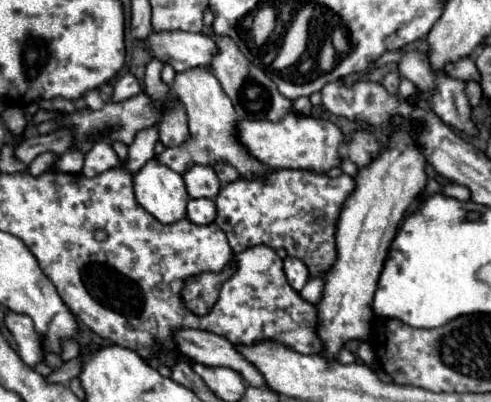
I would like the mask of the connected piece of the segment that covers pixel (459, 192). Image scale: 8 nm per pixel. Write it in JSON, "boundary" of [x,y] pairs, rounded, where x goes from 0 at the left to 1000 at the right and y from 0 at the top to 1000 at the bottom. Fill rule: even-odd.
{"boundary":[[[908,458],[908,463],[900,468],[900,483],[904,483],[904,488],[916,488],[916,493],[929,493],[929,498],[937,498],[937,502],[953,502],[953,498],[957,498],[953,468],[933,463],[933,458]]]}

